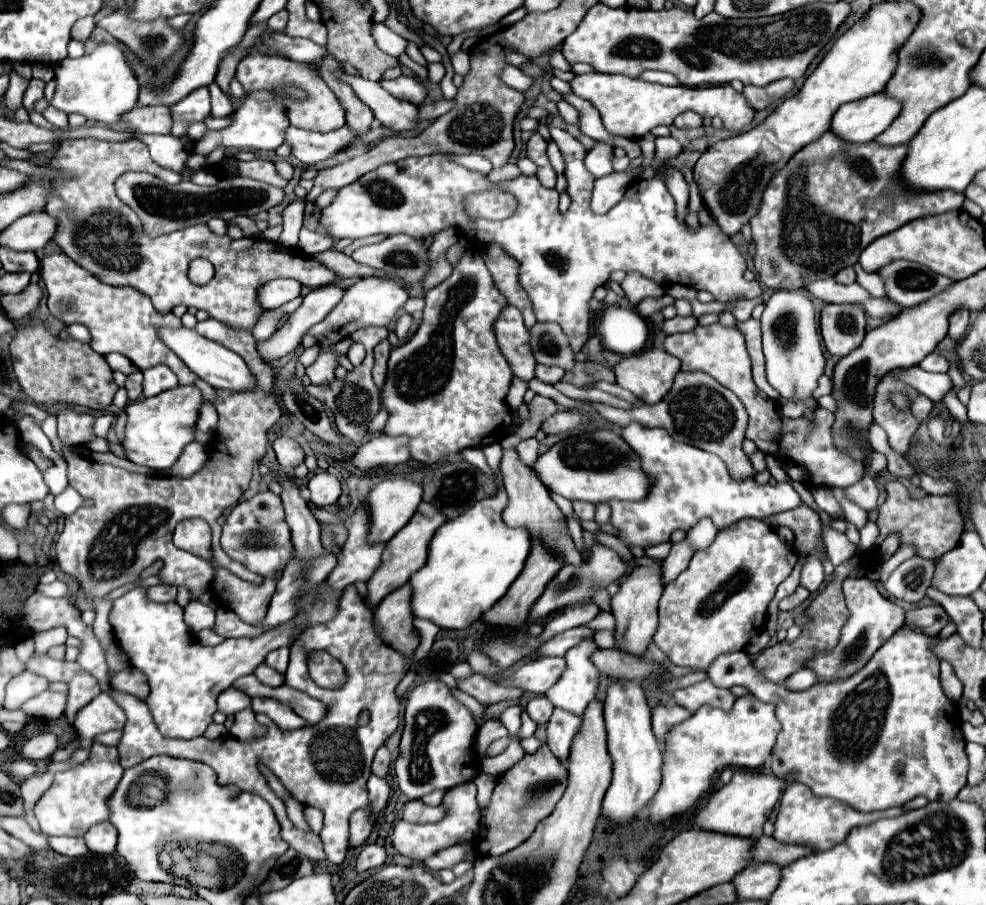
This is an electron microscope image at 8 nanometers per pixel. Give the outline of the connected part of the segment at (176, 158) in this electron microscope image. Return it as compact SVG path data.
M134 132L134 134L138 134L140 140L148 146L152 160L156 164L160 164L162 168L168 168L172 172L178 172L178 174L184 174L188 170L186 160L192 154L192 140L190 138L174 138L170 134L152 138L152 136L140 134L140 132Z

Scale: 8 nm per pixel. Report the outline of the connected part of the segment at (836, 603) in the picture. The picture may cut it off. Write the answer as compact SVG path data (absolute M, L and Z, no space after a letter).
M852 558L848 562L842 562L840 566L836 566L834 570L834 578L824 586L824 590L818 592L818 596L810 602L808 610L806 610L806 616L810 618L808 624L802 626L802 632L800 636L794 640L794 642L778 642L770 648L766 648L764 652L760 652L754 660L754 666L758 670L764 672L764 676L776 684L782 684L790 674L794 674L798 668L804 668L804 664L814 658L816 654L824 654L824 652L830 652L836 644L838 644L838 638L840 638L840 632L842 632L842 626L846 624L848 620L848 608L844 604L844 594L842 594L842 582L848 578L848 574L852 572L850 570L852 566Z

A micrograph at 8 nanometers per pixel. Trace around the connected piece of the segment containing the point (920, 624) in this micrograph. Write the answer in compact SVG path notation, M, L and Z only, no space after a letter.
M934 604L934 606L922 606L906 612L904 626L912 626L918 632L924 632L926 636L936 636L948 624L948 620L950 618L944 612L944 608Z

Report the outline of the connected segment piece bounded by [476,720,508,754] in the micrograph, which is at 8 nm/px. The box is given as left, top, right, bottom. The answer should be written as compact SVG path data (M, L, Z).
M488 720L482 724L482 728L476 734L476 748L478 754L486 754L486 748L490 742L494 742L496 738L504 738L508 736L508 730L502 726L502 722L498 720Z

